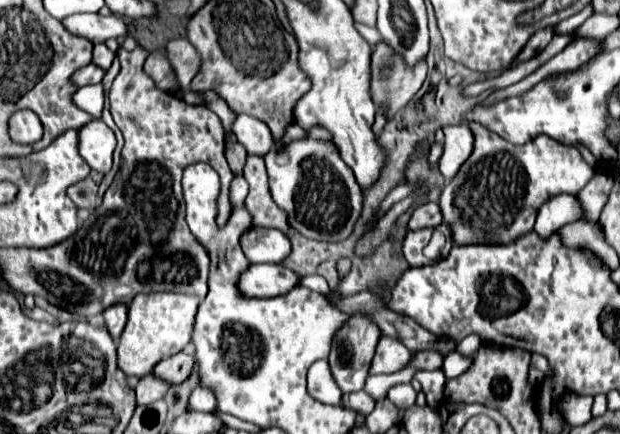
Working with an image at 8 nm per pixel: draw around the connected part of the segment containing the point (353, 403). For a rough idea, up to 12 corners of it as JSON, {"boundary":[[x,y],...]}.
{"boundary":[[343,394],[343,406],[367,416],[375,408],[375,400],[359,394]]}

